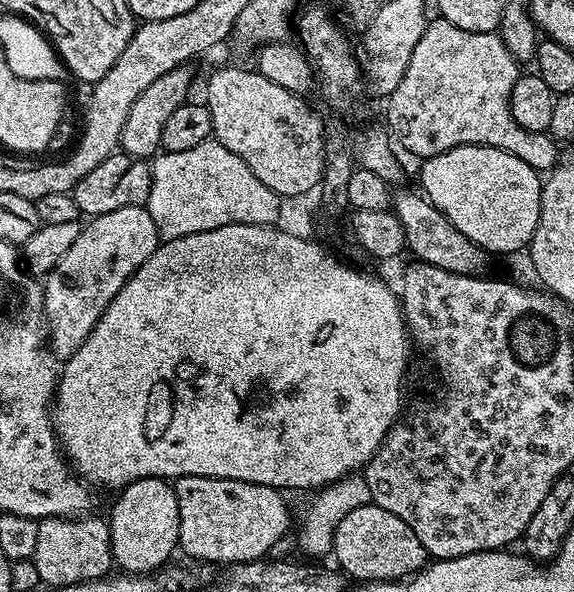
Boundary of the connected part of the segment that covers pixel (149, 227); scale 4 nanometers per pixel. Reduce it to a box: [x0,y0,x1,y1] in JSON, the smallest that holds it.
[42,206,161,357]

